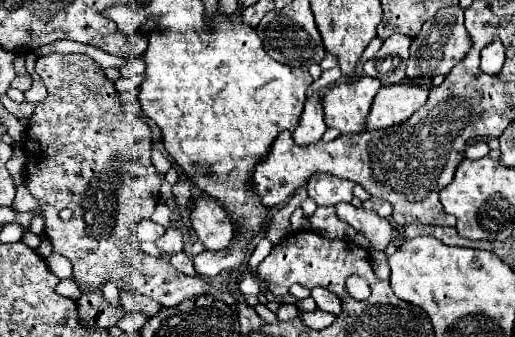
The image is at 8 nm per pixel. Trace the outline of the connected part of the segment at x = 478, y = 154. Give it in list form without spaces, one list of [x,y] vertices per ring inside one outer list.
[[[476,140],[476,142],[468,142],[466,144],[466,156],[468,158],[482,158],[490,152],[488,142],[486,140]]]

